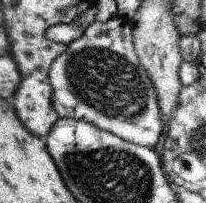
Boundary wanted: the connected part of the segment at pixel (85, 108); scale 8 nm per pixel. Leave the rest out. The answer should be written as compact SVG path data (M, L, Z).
M114 16L104 23L94 21L82 35L68 45L67 51L59 57L52 68L55 108L61 118L84 120L98 129L116 134L131 144L155 148L163 129L163 113L160 97L148 71L140 65L139 55L135 55L131 29L122 16Z

